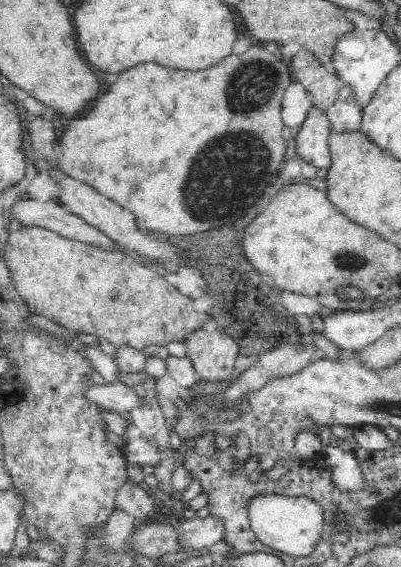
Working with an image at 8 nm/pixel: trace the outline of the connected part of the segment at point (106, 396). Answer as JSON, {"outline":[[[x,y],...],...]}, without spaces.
{"outline":[[[106,383],[105,386],[90,384],[84,392],[83,398],[86,398],[87,402],[120,416],[127,416],[141,406],[141,399],[134,389],[120,383]]]}

